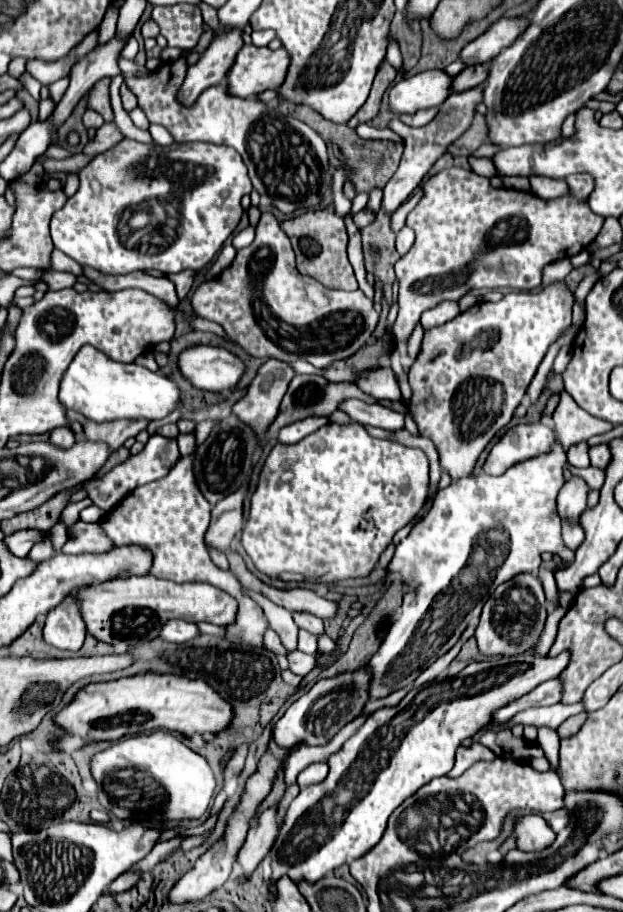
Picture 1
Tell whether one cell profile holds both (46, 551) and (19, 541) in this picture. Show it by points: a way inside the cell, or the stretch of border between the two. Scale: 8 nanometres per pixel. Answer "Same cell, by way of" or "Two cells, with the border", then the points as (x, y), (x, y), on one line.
Two cells, with the border (28, 557), (28, 554), (30, 553), (30, 550), (34, 547), (34, 544), (43, 539), (45, 533)

